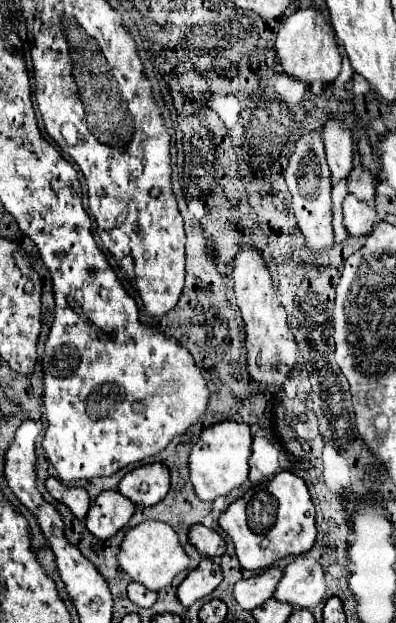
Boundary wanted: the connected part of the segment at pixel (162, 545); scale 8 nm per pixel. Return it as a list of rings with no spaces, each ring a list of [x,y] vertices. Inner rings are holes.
[[[148,520],[142,522],[134,528],[130,528],[120,544],[120,552],[118,552],[118,564],[122,568],[122,572],[126,572],[132,582],[138,582],[142,586],[146,586],[152,592],[158,592],[160,588],[168,586],[176,574],[180,574],[182,570],[188,568],[188,556],[182,550],[176,532],[158,520]]]

